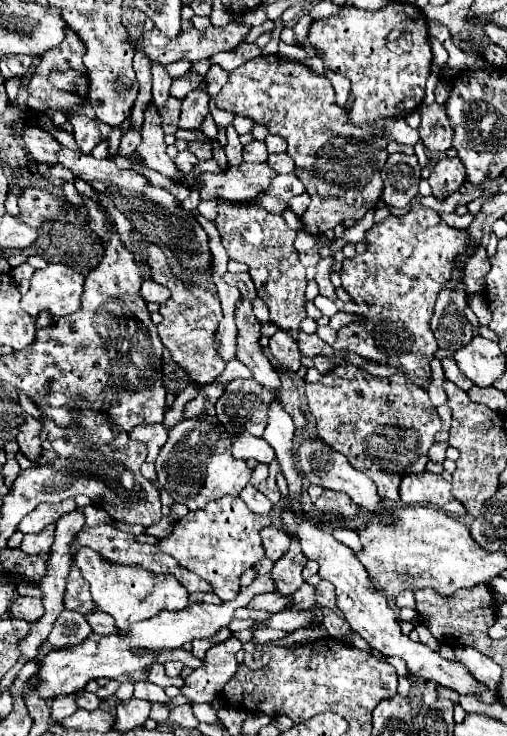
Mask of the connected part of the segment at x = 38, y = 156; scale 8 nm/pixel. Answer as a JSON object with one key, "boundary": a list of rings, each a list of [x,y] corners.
{"boundary":[[[27,126],[27,130],[23,130],[23,144],[27,146],[27,150],[35,162],[41,162],[47,166],[59,164],[57,152],[59,152],[61,144],[51,134],[47,134],[43,130],[35,130],[35,126]]]}

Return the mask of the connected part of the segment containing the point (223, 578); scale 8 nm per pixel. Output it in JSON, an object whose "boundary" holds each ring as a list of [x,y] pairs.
{"boundary":[[[223,496],[209,502],[205,508],[189,512],[185,518],[177,520],[171,534],[157,542],[157,548],[163,554],[173,556],[183,568],[209,582],[213,592],[227,602],[233,600],[241,588],[239,576],[265,556],[259,530],[271,524],[273,522],[269,514],[251,512],[239,496]]]}

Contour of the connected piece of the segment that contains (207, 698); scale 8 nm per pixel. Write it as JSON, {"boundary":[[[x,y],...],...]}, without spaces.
{"boundary":[[[227,638],[219,646],[207,650],[203,658],[203,666],[195,668],[181,688],[181,694],[189,704],[211,704],[223,690],[223,686],[231,680],[237,670],[237,652],[241,650],[241,642],[237,638]]]}

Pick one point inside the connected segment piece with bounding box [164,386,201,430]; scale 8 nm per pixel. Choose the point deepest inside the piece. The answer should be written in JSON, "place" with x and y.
{"place":[174,415]}

